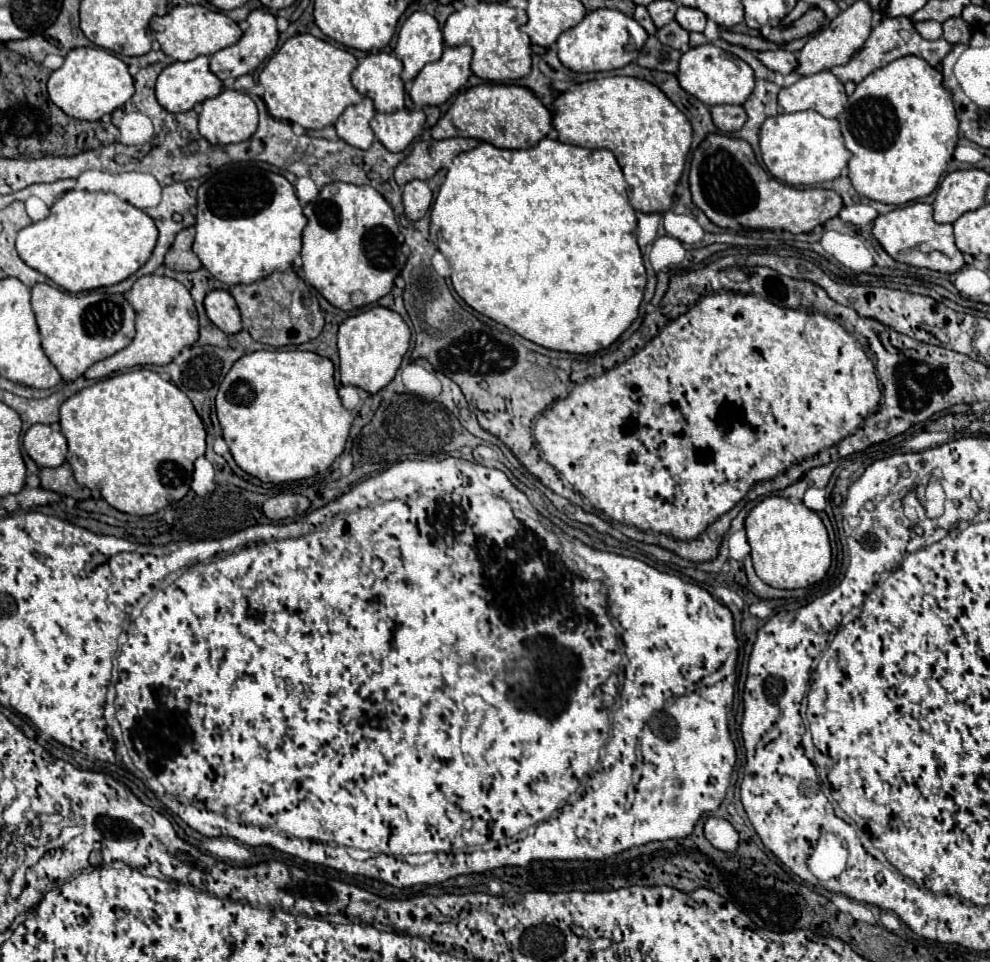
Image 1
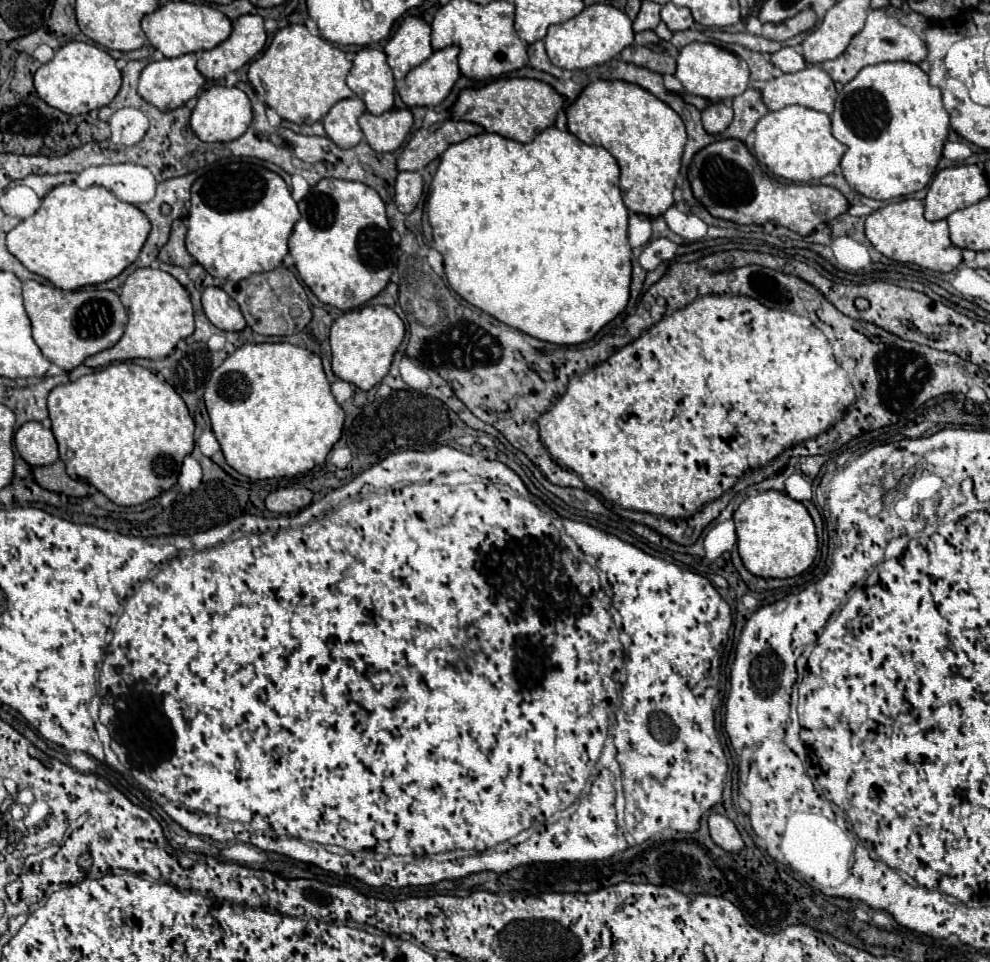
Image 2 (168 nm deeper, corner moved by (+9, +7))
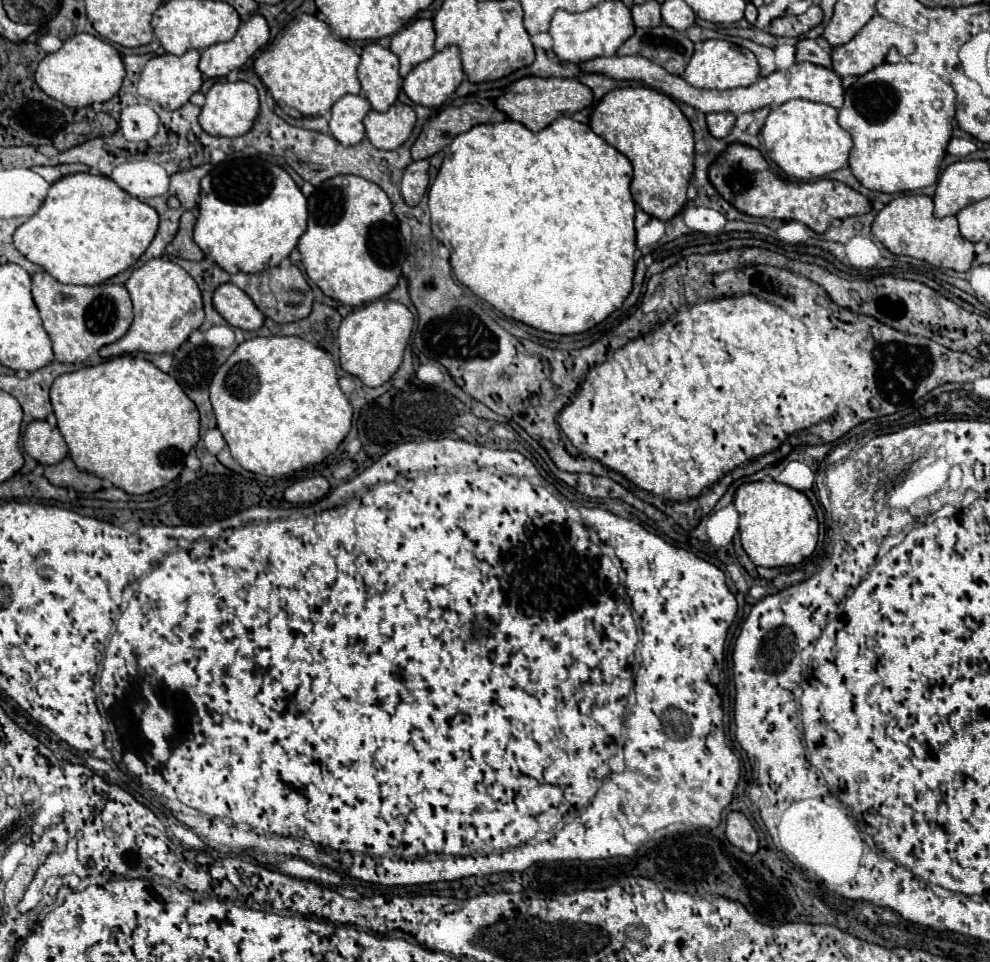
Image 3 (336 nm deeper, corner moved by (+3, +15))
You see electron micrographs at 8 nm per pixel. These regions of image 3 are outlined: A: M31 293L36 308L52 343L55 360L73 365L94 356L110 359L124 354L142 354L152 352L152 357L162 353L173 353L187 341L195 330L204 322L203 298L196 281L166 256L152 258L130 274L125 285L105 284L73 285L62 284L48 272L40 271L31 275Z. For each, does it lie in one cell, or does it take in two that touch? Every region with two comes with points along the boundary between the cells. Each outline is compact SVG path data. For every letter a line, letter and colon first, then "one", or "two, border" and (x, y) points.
A: two, border (125, 285), (132, 305), (131, 324), (117, 340), (104, 345), (97, 355)

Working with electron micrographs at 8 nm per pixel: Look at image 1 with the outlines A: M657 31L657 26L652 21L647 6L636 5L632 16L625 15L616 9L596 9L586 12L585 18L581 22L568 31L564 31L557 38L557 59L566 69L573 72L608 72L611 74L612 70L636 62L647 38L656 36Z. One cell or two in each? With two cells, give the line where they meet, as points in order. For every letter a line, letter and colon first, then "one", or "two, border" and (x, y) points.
A: two, border (632, 15), (634, 20), (649, 35)

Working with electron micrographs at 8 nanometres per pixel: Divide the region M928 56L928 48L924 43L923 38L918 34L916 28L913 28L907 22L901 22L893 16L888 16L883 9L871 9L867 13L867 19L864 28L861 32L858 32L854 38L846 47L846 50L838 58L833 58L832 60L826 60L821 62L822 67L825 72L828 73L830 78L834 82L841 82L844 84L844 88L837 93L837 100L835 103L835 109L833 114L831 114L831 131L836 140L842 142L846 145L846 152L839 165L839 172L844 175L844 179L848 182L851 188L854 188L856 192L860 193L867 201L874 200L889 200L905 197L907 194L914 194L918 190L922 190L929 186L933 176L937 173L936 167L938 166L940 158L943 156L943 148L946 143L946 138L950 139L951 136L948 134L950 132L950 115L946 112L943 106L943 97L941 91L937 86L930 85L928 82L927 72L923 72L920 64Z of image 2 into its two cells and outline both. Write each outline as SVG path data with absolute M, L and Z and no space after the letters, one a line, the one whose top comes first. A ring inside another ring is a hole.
M871 9L867 13L864 28L858 32L838 58L821 62L825 72L834 82L846 84L856 77L858 72L866 66L881 64L881 62L910 62L920 64L928 56L928 48L923 38L907 22L901 22L893 16L888 16L883 9Z
M881 62L866 66L851 82L837 93L835 109L831 114L831 131L836 140L846 145L839 172L851 188L867 201L889 200L914 194L929 186L937 173L946 138L950 139L950 115L943 106L943 97L937 86L930 85L927 72L910 62Z

